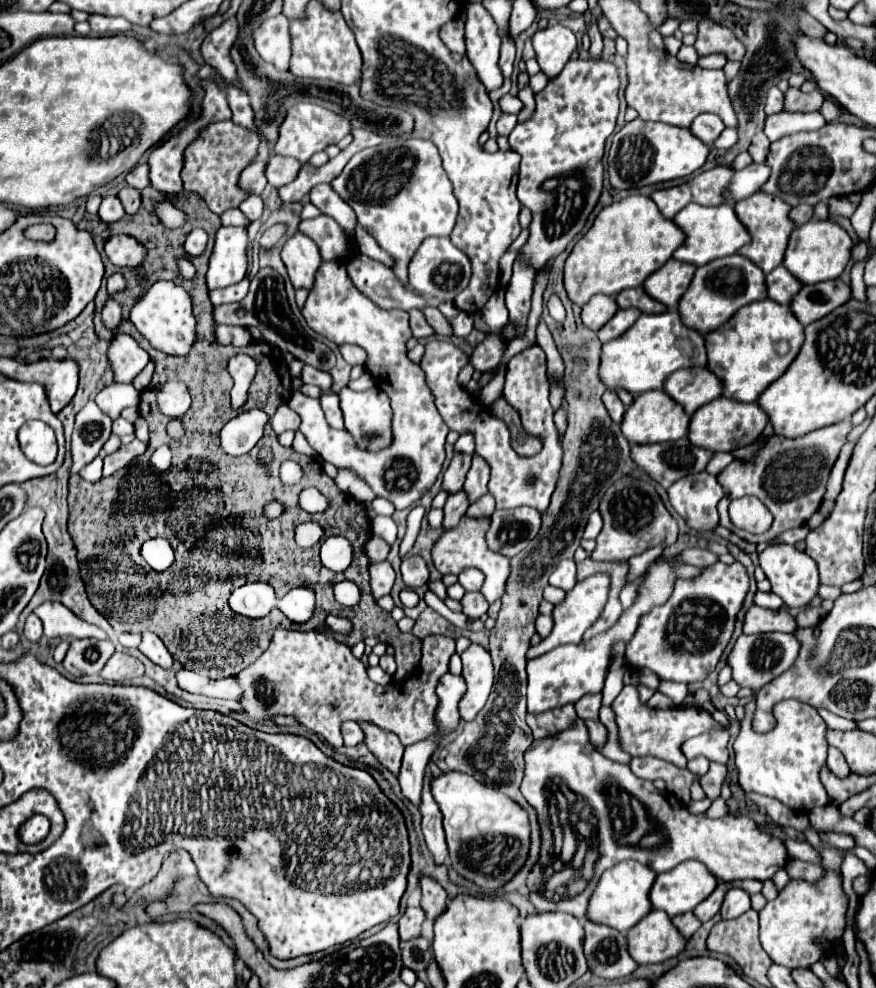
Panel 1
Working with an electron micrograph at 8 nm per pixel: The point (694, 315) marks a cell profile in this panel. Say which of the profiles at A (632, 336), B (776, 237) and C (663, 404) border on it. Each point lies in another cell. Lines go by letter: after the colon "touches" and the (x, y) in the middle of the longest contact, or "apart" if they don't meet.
A: touches (688, 323)
B: touches (752, 261)
C: apart

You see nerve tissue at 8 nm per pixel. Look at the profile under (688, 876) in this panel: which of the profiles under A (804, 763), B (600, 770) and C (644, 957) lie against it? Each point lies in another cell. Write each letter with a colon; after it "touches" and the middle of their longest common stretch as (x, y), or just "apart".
A: apart
B: touches (692, 859)
C: touches (663, 911)

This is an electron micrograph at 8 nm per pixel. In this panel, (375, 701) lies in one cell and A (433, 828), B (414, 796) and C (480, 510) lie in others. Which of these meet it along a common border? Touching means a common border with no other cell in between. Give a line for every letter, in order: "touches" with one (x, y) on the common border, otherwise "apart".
A: apart
B: touches (422, 741)
C: apart

